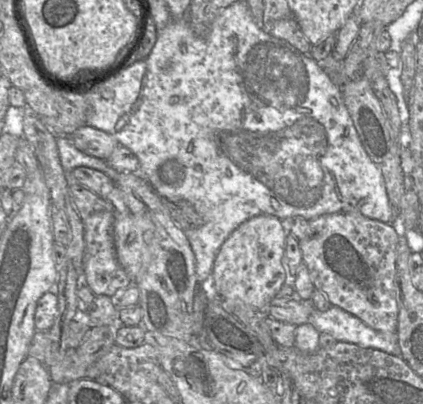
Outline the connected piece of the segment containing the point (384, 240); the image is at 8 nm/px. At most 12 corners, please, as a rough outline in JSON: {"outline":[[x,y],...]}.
{"outline":[[358,212],[309,220],[314,287],[394,332],[397,232]]}

